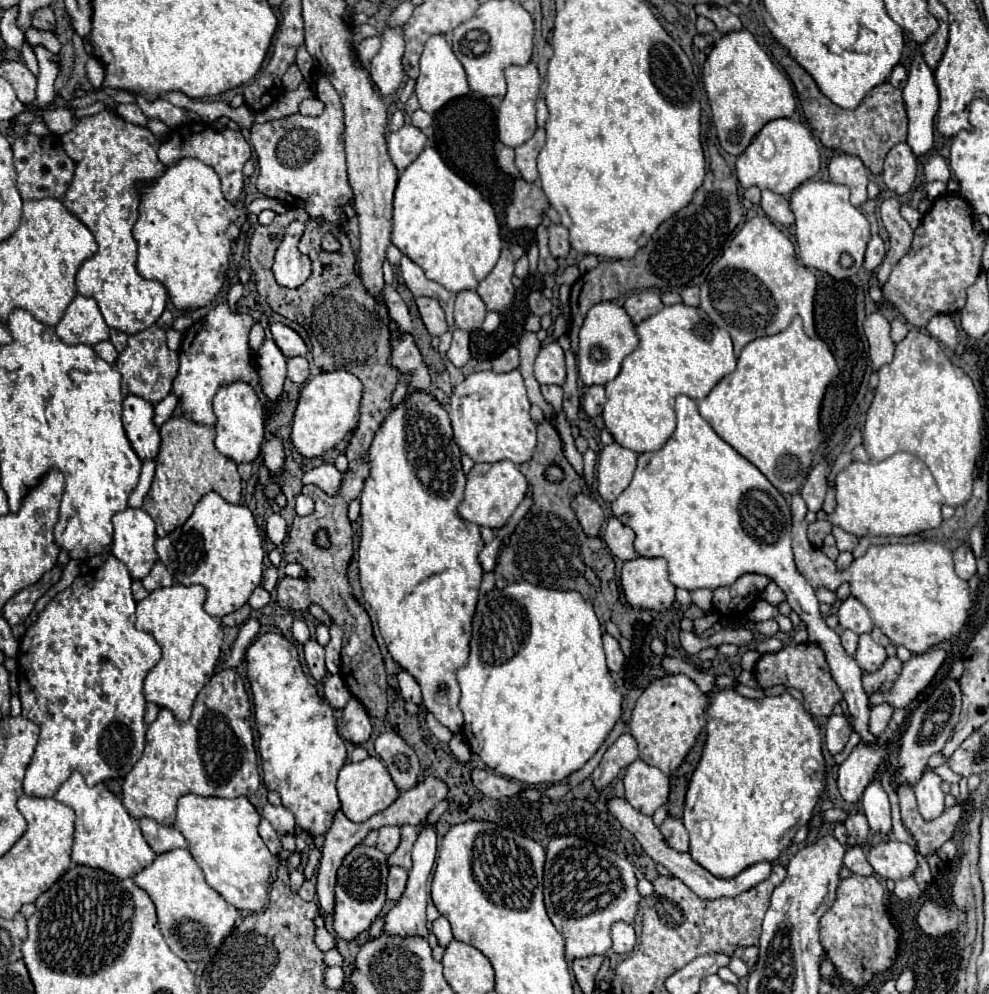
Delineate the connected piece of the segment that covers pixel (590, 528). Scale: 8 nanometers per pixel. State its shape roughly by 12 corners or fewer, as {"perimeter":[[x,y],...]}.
{"perimeter":[[576,494],[572,510],[586,532],[598,536],[604,512],[588,494]]}

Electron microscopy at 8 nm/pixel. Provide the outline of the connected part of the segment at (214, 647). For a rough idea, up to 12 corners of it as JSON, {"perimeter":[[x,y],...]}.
{"perimeter":[[172,584],[136,606],[162,660],[144,696],[188,720],[220,660],[206,588]]}

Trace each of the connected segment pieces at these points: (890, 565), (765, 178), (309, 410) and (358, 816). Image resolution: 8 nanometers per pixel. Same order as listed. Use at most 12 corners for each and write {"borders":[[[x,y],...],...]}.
{"borders":[[[790,508],[796,566],[814,590],[848,582],[894,646],[922,654],[972,602],[952,552],[870,546],[838,570]],[[768,122],[736,160],[744,188],[790,194],[820,170],[812,132]],[[320,372],[300,392],[290,434],[318,458],[358,420],[360,380]],[[380,758],[346,762],[338,798],[352,822],[366,822],[396,798]]]}

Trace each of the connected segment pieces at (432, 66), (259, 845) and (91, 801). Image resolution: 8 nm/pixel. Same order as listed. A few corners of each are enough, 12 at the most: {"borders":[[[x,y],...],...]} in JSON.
{"borders":[[[444,36],[424,44],[416,96],[428,114],[468,94]],[[184,794],[174,828],[228,904],[268,902],[272,854],[248,798]],[[80,772],[54,798],[76,812],[72,860],[118,878],[156,852],[102,782]]]}

